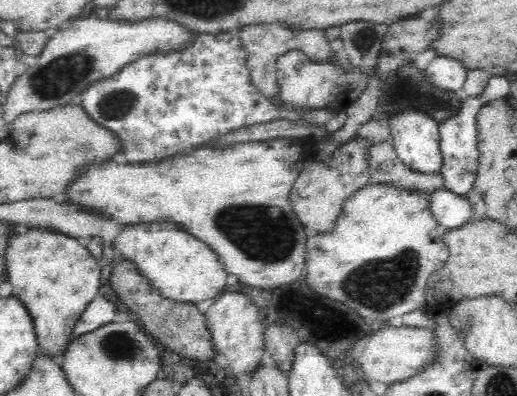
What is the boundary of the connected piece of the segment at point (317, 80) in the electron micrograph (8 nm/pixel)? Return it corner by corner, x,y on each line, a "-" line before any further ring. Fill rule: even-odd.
284,54
281,56
280,59
277,60
276,62
276,80
278,81
278,87
280,87
280,99
282,99
283,102
283,106
285,107
285,109
291,109
294,108
294,106
309,106
309,108
313,108
313,109
326,109
326,110
330,110
330,108
327,108
326,105
328,104
328,102
334,102
334,96
332,96
332,94
334,94
334,88
335,86
344,86
344,93
346,94
347,98
351,101
351,103
354,103
357,98
360,96
360,93
362,92
362,89
367,85
367,80
368,78
366,78
363,74
360,74
359,72
357,72
357,70
355,70
355,68
353,68
353,66
351,66
346,60
345,57
343,55
341,55
341,61
339,64
335,64
334,63
330,63
328,62
327,64
316,64
315,62
312,61
308,61
308,58
306,58
306,60
304,60
304,62
300,62
300,60
298,60
298,62
296,62
296,60
292,60
292,58
290,58
290,54

